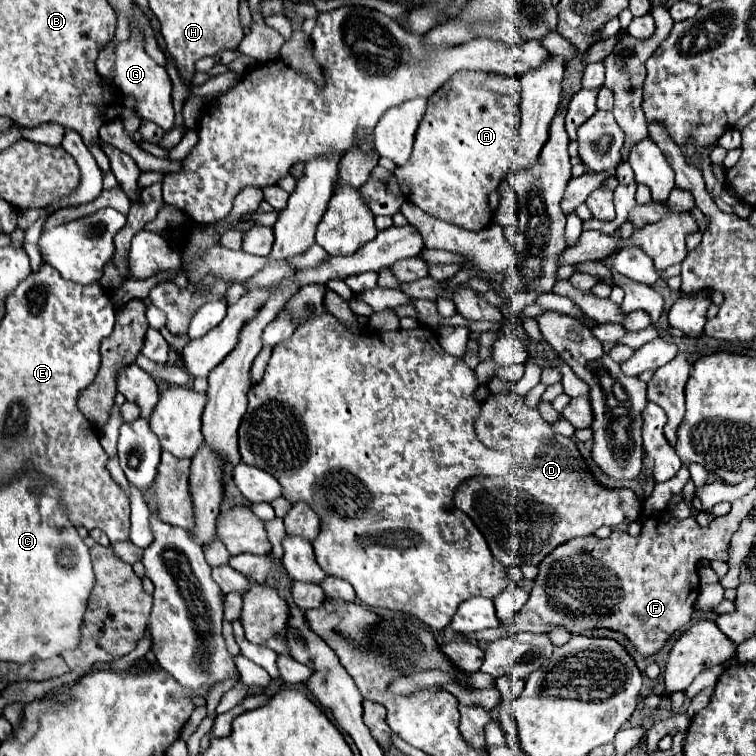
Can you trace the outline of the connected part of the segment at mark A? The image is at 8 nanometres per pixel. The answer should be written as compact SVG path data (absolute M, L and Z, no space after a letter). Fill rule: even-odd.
M460 71L458 75L454 75L454 79L450 79L450 83L444 83L430 99L428 99L428 109L426 109L426 115L416 131L416 141L414 141L414 149L412 149L412 155L410 159L406 161L406 165L398 167L394 171L396 179L398 179L398 185L400 185L400 191L402 195L414 203L416 207L420 207L422 211L442 219L442 221L448 221L452 225L458 225L458 227L464 227L468 231L482 231L486 229L490 223L492 223L492 211L490 211L490 205L488 205L488 195L500 185L500 181L506 177L506 173L510 171L510 165L512 165L512 159L514 159L514 153L518 149L518 123L520 123L520 111L518 111L518 99L520 99L520 79L518 77L510 77L510 75L496 75L496 73L480 73L480 71Z

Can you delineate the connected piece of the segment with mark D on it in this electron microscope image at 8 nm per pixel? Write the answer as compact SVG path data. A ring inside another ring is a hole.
M512 393L506 395L490 395L482 403L480 417L476 421L476 433L478 439L496 451L510 451L516 459L516 467L510 469L504 477L474 477L464 481L454 495L456 507L464 511L474 525L480 529L480 533L486 537L488 547L492 555L504 565L540 565L540 561L552 553L560 543L572 539L572 537L584 537L592 535L602 525L620 525L620 523L632 523L640 517L642 505L632 489L608 489L600 485L592 471L588 469L582 453L578 451L578 445L570 437L554 435L550 423L546 423L538 409L530 409L524 405L524 397Z

